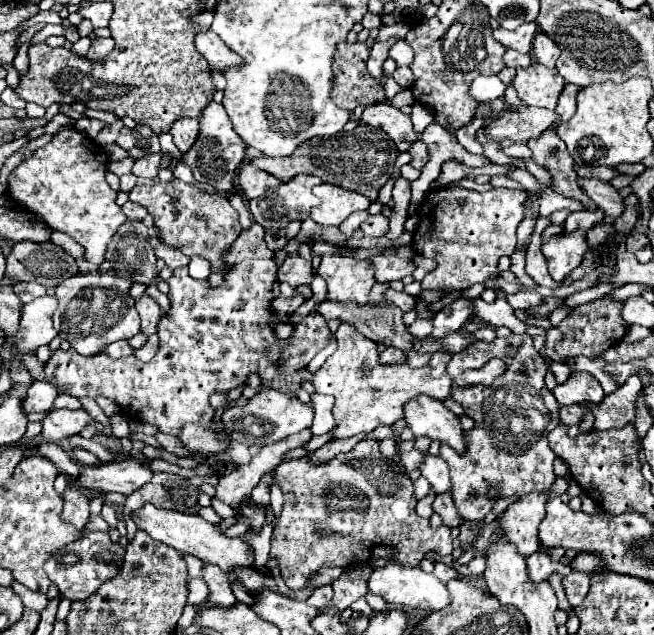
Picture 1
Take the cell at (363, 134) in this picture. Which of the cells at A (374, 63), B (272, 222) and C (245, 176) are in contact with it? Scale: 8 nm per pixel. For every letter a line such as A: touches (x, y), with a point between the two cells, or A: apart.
A: apart
B: touches (304, 173)
C: touches (266, 171)

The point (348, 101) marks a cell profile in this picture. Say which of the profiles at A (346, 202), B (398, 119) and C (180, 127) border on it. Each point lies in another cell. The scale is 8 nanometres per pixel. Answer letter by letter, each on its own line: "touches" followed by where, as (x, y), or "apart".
A: apart
B: touches (375, 103)
C: apart

